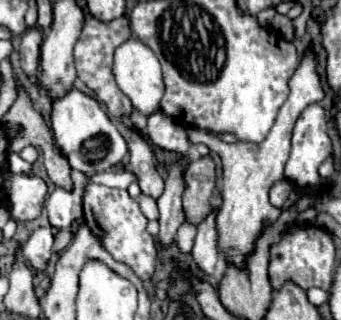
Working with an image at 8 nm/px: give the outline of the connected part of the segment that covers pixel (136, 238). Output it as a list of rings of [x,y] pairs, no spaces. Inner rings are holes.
[[[88,182],[84,186],[84,204],[82,206],[84,206],[86,226],[92,230],[94,236],[100,238],[102,246],[112,254],[112,258],[116,262],[130,266],[140,280],[152,278],[158,252],[156,252],[154,238],[146,230],[148,218],[144,218],[144,214],[140,212],[138,202],[134,198],[130,198],[130,194],[126,190]]]

